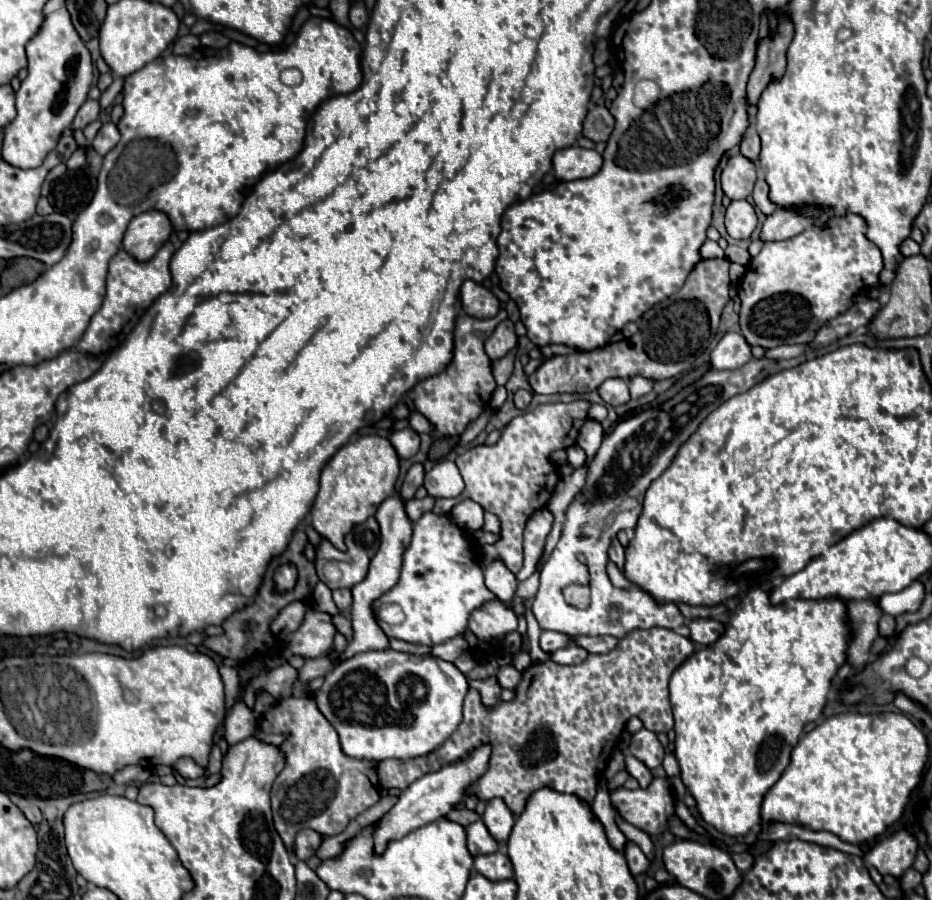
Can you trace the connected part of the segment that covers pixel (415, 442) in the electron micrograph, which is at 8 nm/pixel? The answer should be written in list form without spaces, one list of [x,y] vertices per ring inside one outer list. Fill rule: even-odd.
[[[405,428],[405,430],[397,430],[389,436],[389,442],[393,444],[399,460],[407,460],[407,458],[413,458],[419,450],[419,434],[411,428]]]

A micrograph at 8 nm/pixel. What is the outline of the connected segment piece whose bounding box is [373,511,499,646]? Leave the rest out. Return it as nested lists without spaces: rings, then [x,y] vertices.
[[[428,511],[415,522],[413,540],[403,552],[403,568],[399,582],[373,602],[377,610],[383,602],[395,602],[405,612],[405,622],[399,626],[379,624],[389,638],[411,644],[435,646],[443,644],[467,628],[469,616],[491,600],[499,600],[483,584],[483,568],[479,564],[479,546],[467,530],[453,524],[447,514]]]

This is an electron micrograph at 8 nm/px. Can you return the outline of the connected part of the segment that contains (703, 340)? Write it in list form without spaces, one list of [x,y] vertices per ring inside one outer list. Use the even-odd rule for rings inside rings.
[[[701,260],[685,280],[685,286],[665,302],[653,306],[639,318],[639,330],[631,338],[611,342],[591,352],[573,352],[545,360],[531,376],[529,384],[537,394],[585,394],[593,392],[607,378],[645,376],[663,380],[687,372],[709,360],[719,316],[729,302],[729,262]]]

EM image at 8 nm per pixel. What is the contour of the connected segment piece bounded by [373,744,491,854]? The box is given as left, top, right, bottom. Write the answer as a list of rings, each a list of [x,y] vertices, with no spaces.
[[[487,744],[479,746],[479,748],[473,750],[471,758],[457,762],[457,764],[449,764],[449,766],[441,768],[439,772],[427,774],[427,776],[415,780],[409,788],[405,788],[405,792],[399,794],[397,804],[375,822],[375,826],[373,826],[373,842],[375,842],[373,852],[381,854],[387,848],[389,840],[399,840],[401,836],[407,836],[409,832],[413,832],[413,830],[417,830],[425,824],[431,824],[433,820],[437,820],[437,818],[445,816],[449,810],[453,810],[453,806],[459,800],[463,800],[465,788],[471,782],[475,782],[481,774],[485,774],[489,754],[491,754],[491,748]]]

